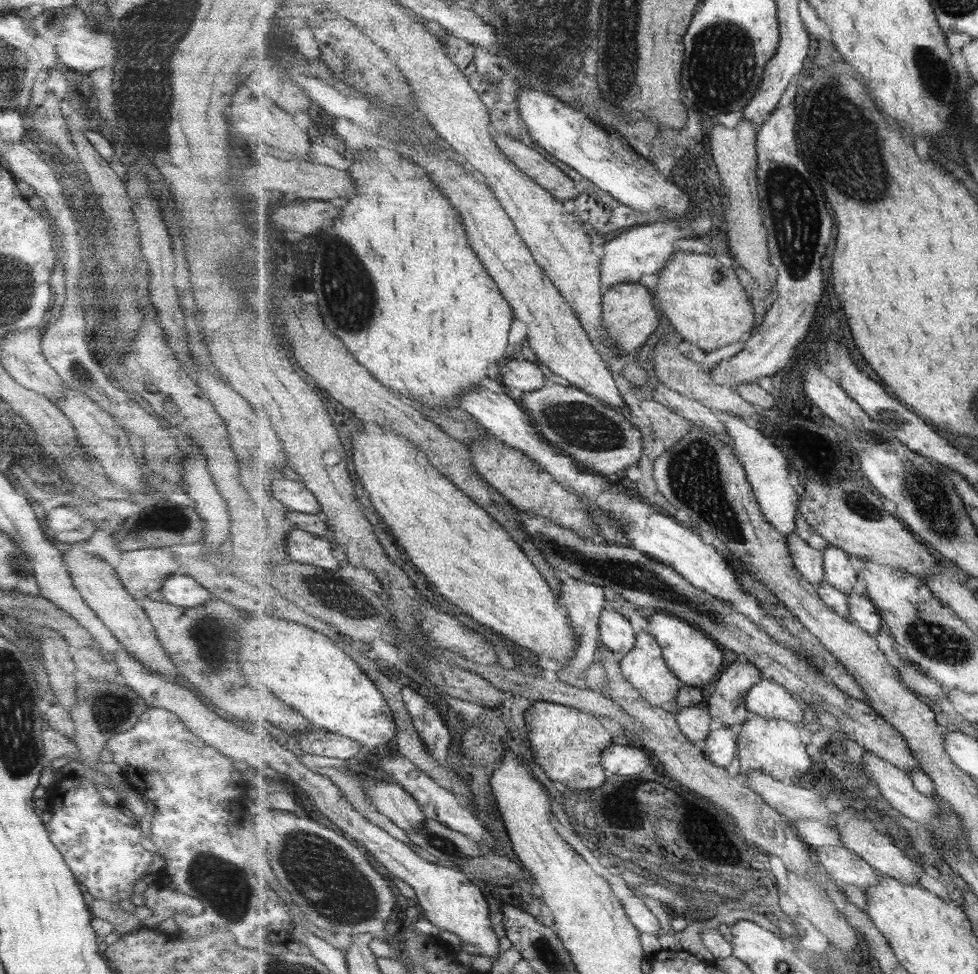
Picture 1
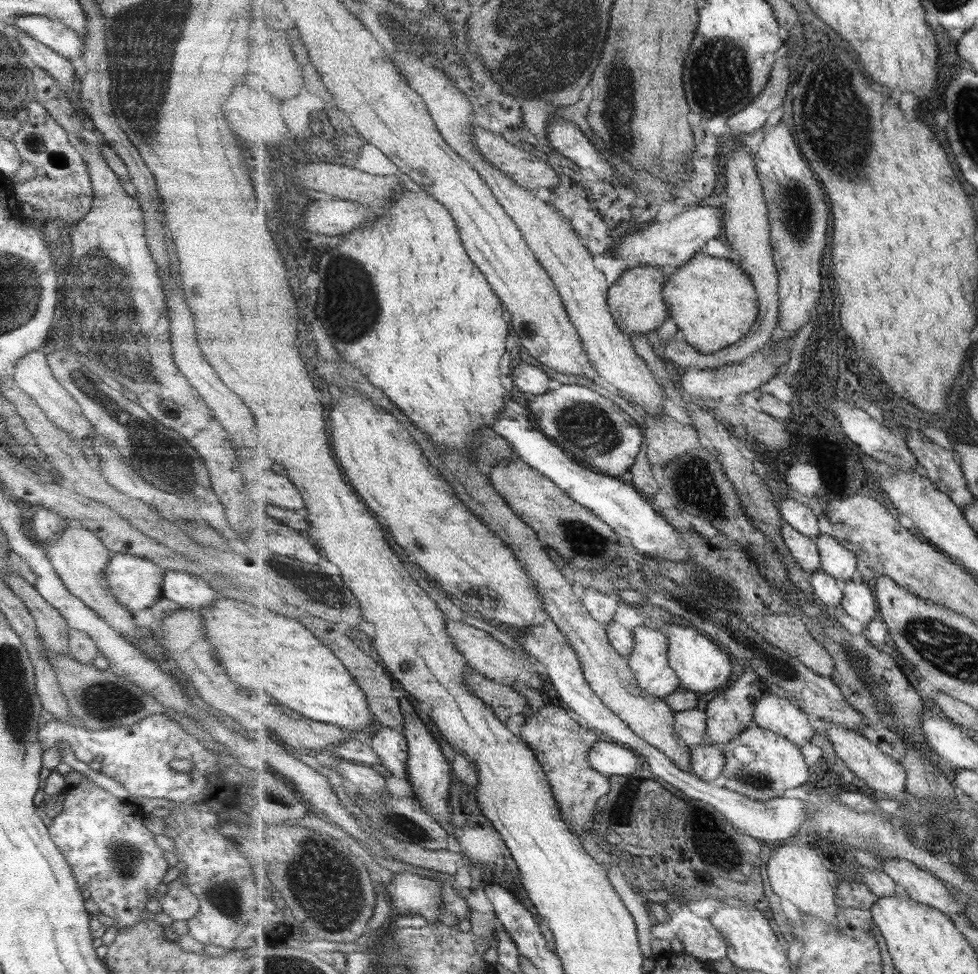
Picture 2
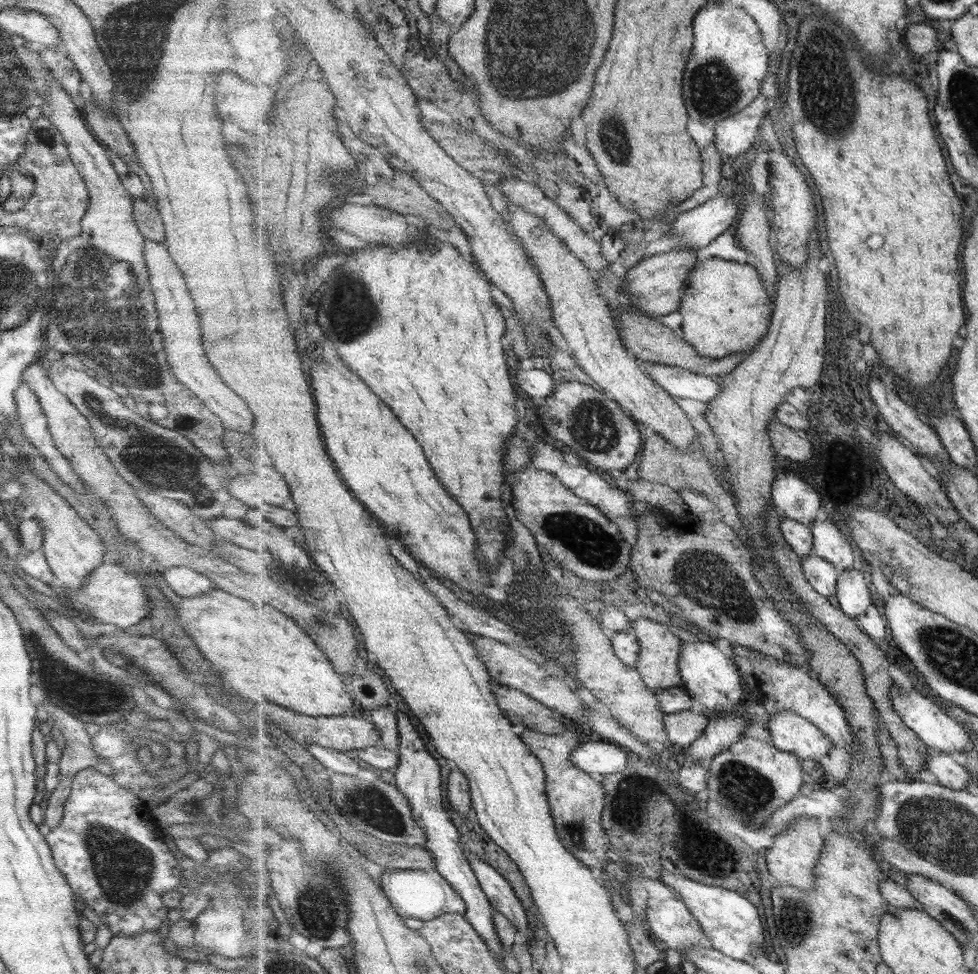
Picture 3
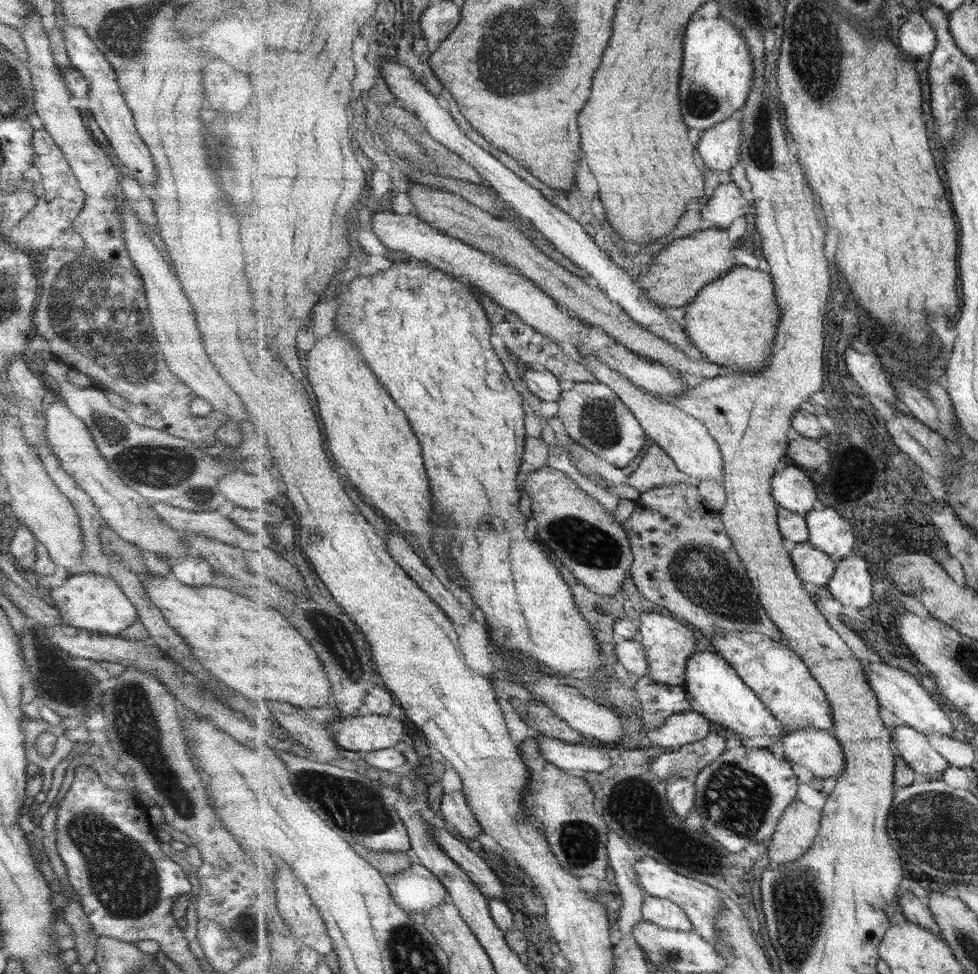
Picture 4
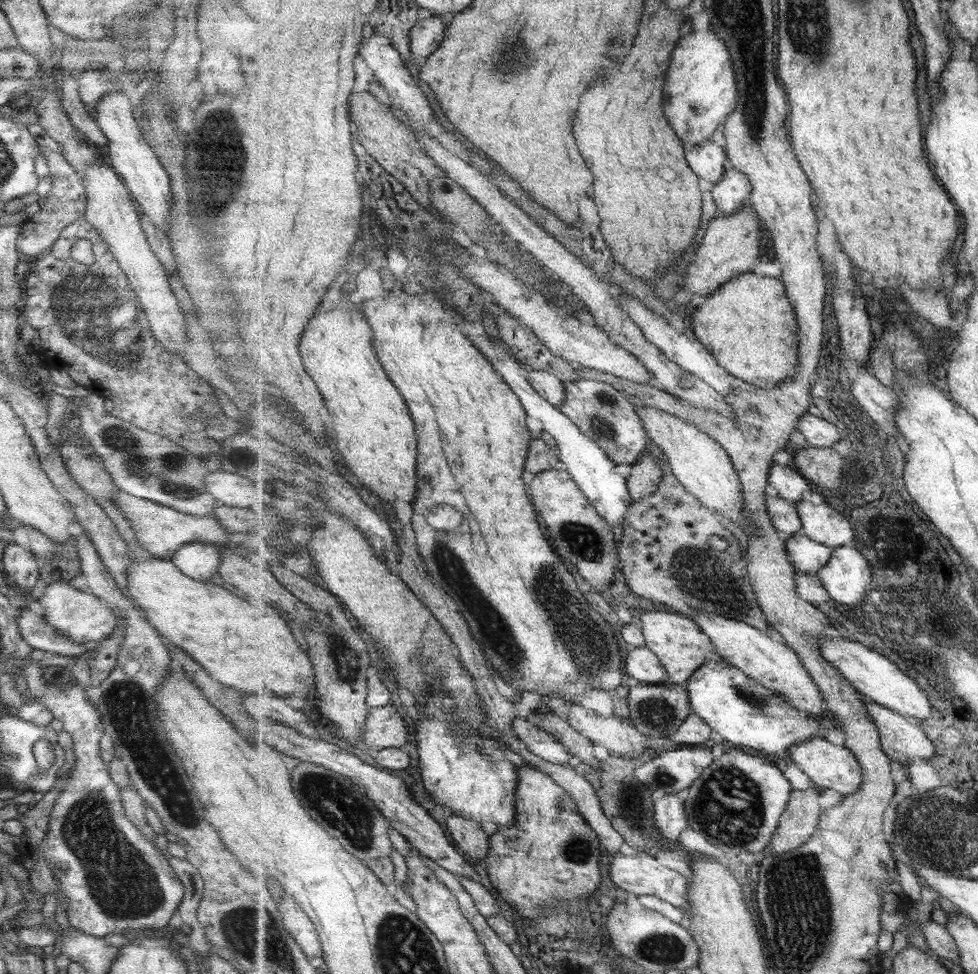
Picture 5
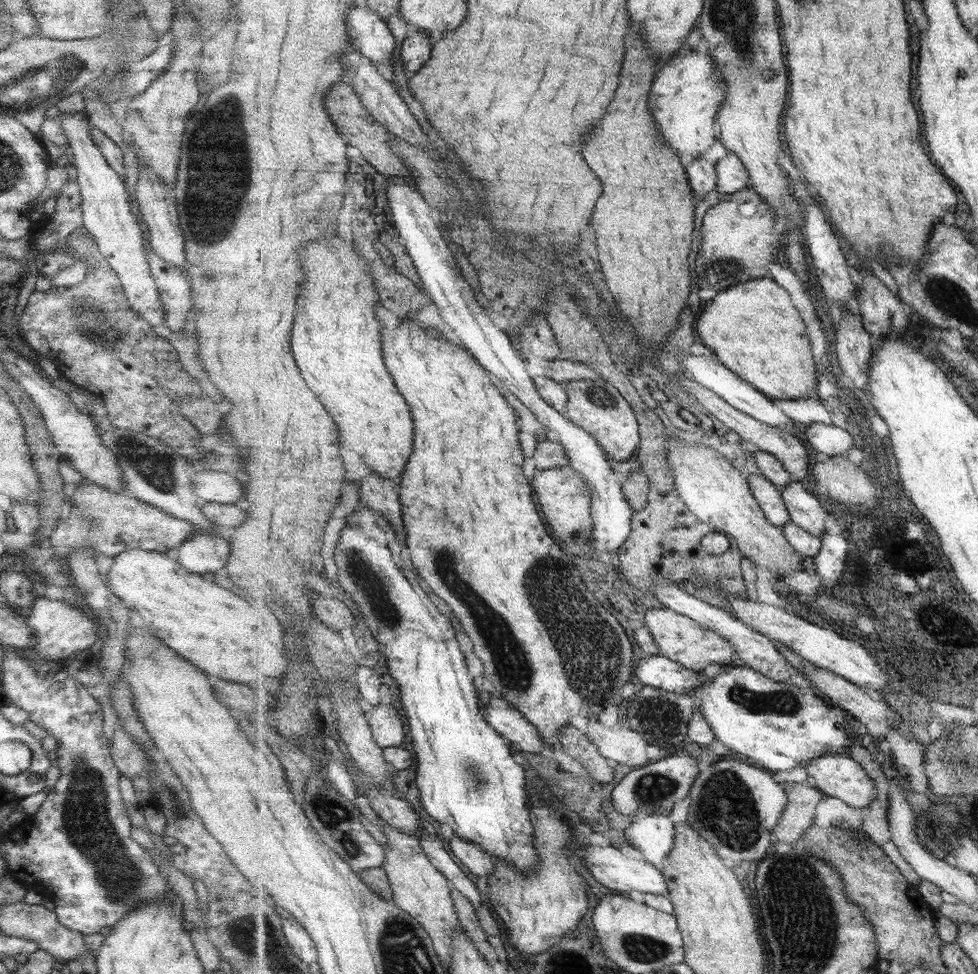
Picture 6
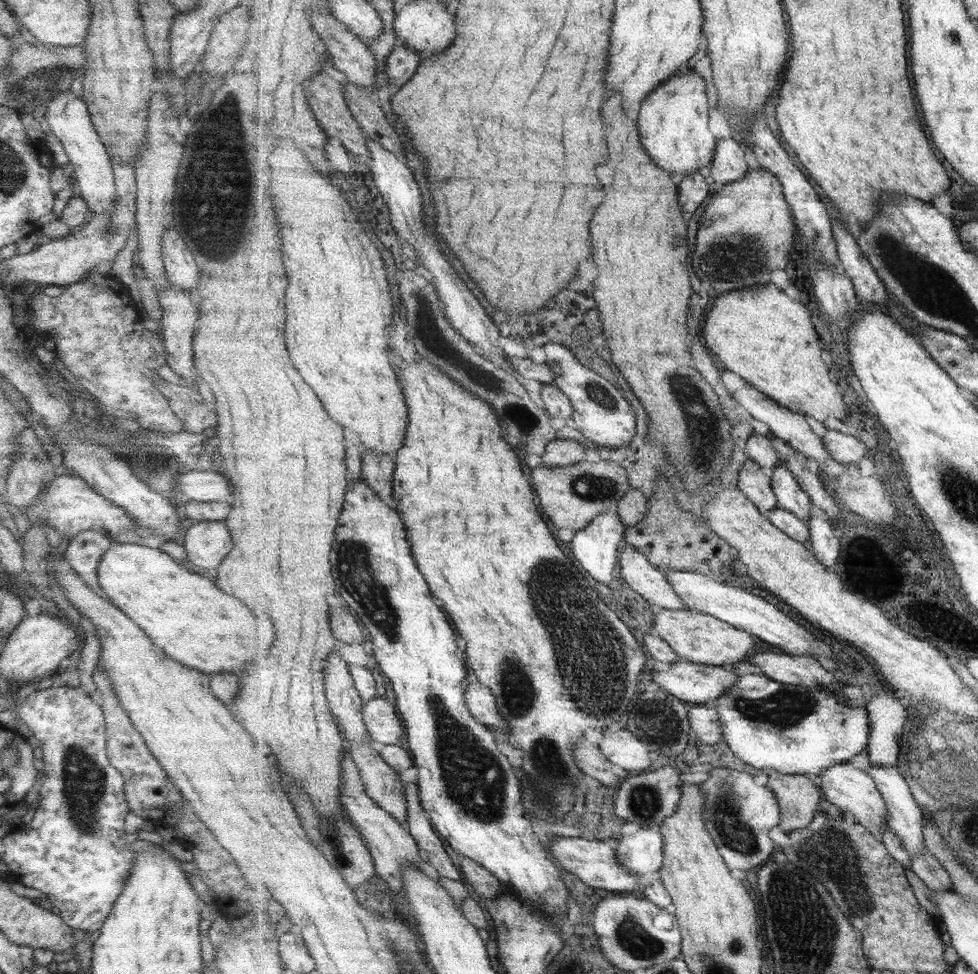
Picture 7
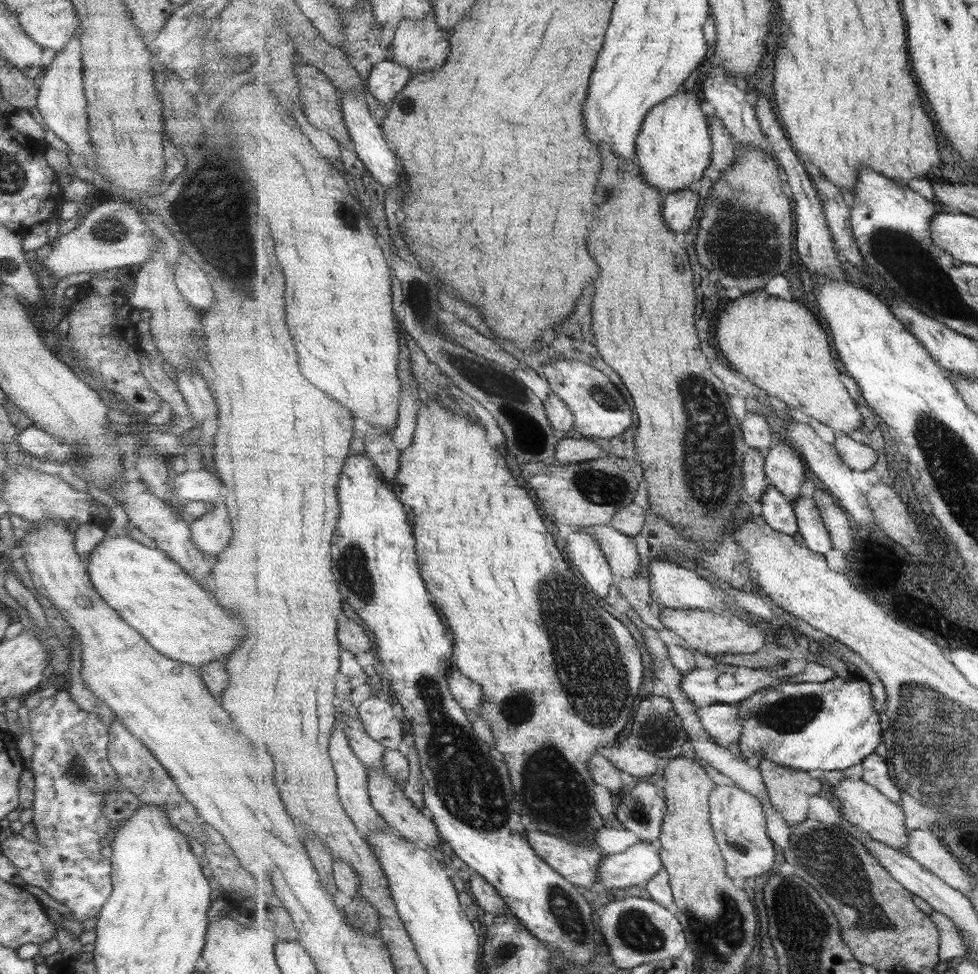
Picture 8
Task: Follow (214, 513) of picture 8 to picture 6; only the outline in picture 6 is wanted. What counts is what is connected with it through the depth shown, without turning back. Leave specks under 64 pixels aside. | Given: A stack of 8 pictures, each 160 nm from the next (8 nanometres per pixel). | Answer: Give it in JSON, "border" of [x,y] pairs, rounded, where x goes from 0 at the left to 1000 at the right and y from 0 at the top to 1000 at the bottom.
{"border":[[[200,545],[181,561],[180,576],[200,590],[220,587],[230,579],[233,555],[218,547]]]}

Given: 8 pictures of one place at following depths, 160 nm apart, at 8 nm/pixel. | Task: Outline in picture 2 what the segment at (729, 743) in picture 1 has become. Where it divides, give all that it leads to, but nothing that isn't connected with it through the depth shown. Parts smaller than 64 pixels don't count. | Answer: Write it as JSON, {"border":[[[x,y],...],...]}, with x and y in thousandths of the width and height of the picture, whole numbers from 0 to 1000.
{"border":[[[730,762],[715,765],[707,770],[708,793],[717,801],[732,804],[738,801],[738,793],[742,786],[739,764]]]}

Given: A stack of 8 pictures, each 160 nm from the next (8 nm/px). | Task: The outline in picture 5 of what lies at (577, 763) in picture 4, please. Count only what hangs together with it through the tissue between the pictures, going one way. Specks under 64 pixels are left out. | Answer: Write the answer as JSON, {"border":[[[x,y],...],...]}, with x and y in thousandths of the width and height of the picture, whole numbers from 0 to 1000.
{"border":[[[527,736],[524,747],[538,768],[555,780],[580,786],[592,782],[562,752],[547,745],[545,741]]]}

